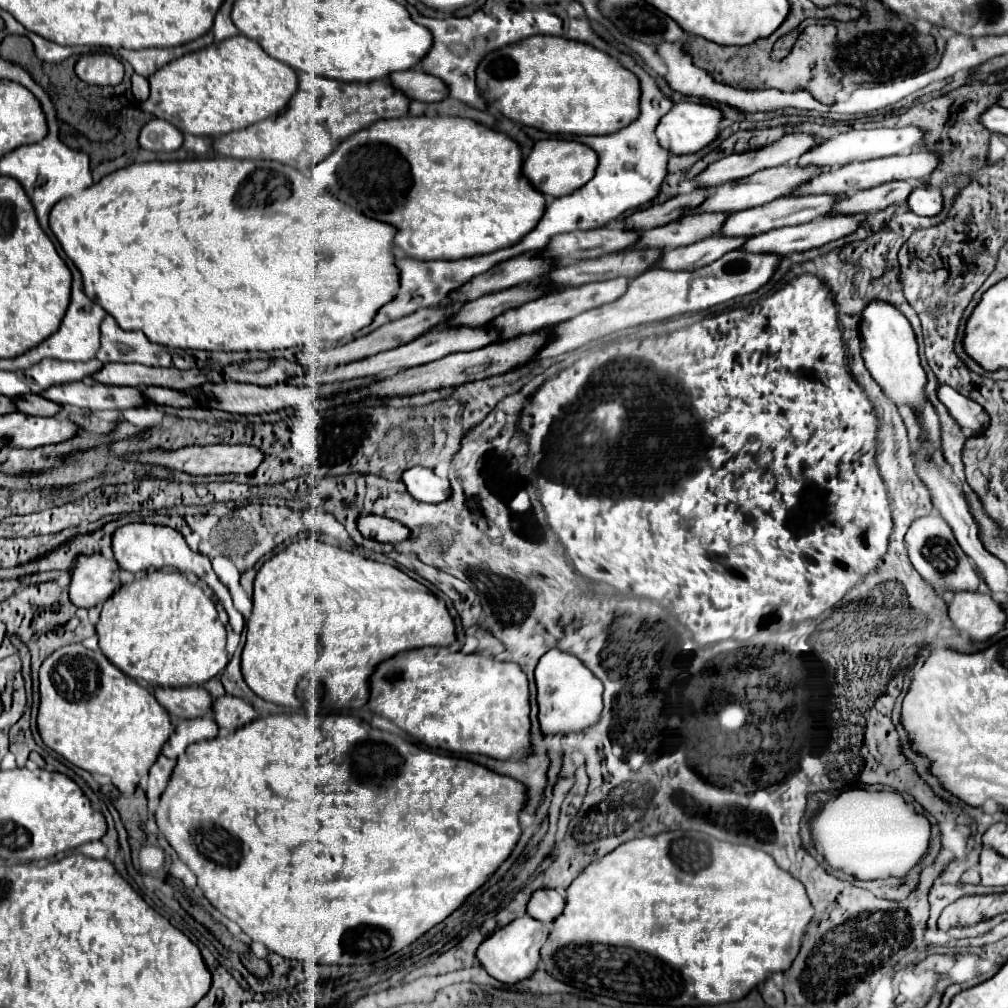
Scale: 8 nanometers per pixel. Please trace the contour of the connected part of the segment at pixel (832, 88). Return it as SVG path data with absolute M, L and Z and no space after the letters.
M812 23L808 25L792 53L782 61L782 79L774 81L774 87L780 89L780 91L792 91L792 89L806 89L810 91L818 101L826 103L826 105L832 105L834 103L834 95L842 89L842 83L840 83L840 77L836 79L832 75L832 69L836 67L836 61L834 61L834 51L836 51L836 27L834 25L818 25L818 23Z

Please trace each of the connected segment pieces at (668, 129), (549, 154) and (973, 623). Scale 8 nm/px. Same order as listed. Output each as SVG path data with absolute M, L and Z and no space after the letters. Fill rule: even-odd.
M676 103L656 127L658 141L664 149L668 149L674 155L688 155L696 153L704 147L708 147L718 135L720 135L720 123L722 123L722 111L712 105L702 103Z
M544 139L538 141L532 153L524 159L524 175L538 191L546 193L548 197L562 197L574 193L576 189L586 185L590 177L594 177L598 167L596 159L598 155L594 153L594 149L590 149L584 143L568 141L568 139Z
M956 593L952 603L950 603L950 619L954 623L954 627L962 633L968 635L970 641L988 641L992 639L998 631L1002 631L1006 627L1006 613L1004 609L990 597L990 593Z

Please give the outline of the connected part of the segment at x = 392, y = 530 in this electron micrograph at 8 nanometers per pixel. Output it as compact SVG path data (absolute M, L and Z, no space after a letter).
M364 515L358 519L358 529L366 539L376 539L380 543L398 545L410 539L410 529L398 521L378 517L378 515Z

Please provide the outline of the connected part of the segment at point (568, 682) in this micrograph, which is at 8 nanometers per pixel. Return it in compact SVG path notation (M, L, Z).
M550 649L544 653L534 671L538 687L538 719L544 735L552 733L572 733L590 727L598 721L602 711L602 681L594 677L582 661L560 649Z

